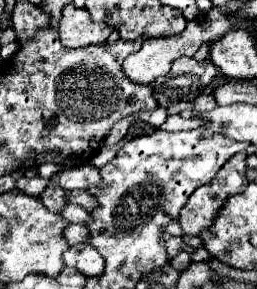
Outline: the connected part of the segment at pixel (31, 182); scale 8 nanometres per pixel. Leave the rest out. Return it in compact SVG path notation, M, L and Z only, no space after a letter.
M22 176L16 180L16 190L30 196L38 196L46 186L48 186L48 180L40 176Z

